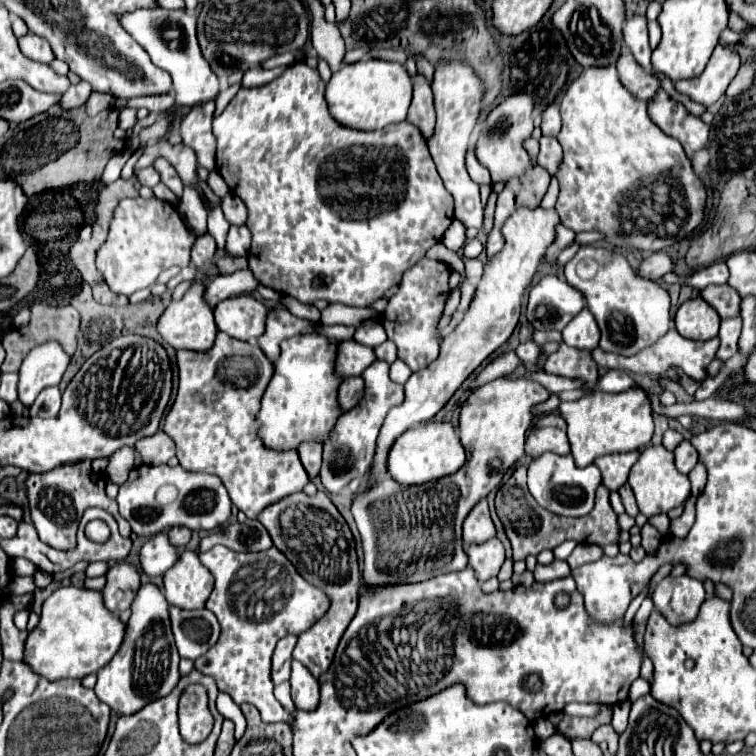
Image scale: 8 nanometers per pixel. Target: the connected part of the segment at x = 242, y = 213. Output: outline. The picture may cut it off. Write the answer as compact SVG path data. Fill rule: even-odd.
M224 195L220 207L222 207L224 217L226 217L226 221L230 225L242 225L246 221L246 207L244 207L244 203L238 197Z

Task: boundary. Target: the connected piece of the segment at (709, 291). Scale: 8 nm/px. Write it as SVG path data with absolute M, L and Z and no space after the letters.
M710 285L710 287L702 289L700 295L702 295L702 299L706 299L716 309L720 319L740 315L742 297L730 285Z

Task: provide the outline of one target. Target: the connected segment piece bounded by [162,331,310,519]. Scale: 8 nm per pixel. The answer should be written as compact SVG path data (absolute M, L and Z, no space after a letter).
M218 331L214 345L208 351L176 351L176 363L178 363L178 395L164 419L162 431L172 437L176 443L176 457L180 465L188 471L204 471L218 475L228 489L228 495L232 503L244 511L246 517L258 519L258 515L276 501L298 493L304 489L304 485L310 481L306 469L300 463L298 451L286 449L286 451L272 451L264 445L258 431L258 411L260 411L260 399L274 375L274 363L268 361L268 357L262 353L260 347L248 341L240 341L234 337L228 337L226 333Z

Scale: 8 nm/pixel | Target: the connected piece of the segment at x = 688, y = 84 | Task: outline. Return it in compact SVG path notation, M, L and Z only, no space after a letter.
M718 43L702 75L692 77L692 79L674 81L674 87L678 93L690 97L692 101L704 107L710 107L724 95L726 87L738 73L738 67L740 67L738 53Z

